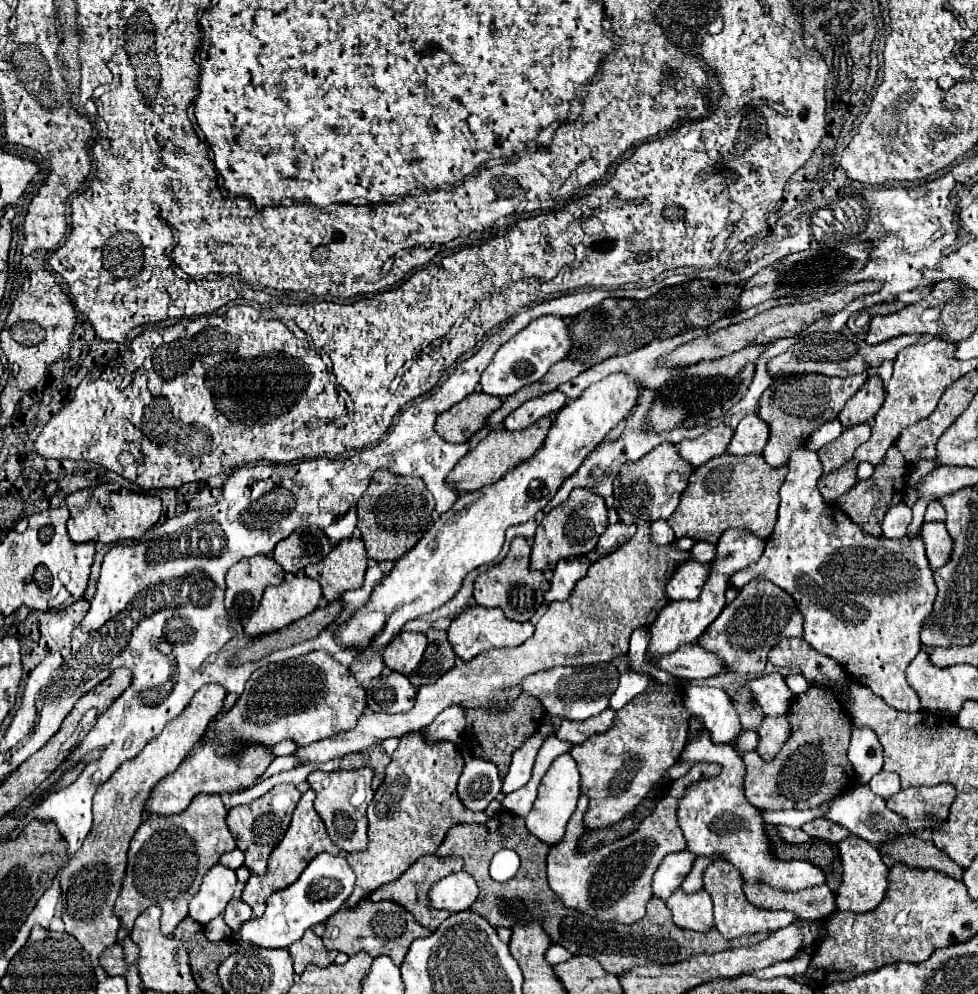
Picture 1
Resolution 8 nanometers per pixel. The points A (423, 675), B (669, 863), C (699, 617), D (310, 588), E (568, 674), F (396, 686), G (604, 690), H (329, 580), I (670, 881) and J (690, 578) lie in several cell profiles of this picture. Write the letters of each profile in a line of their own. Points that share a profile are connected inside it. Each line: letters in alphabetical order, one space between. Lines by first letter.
A
B I
C
D
E G
F
H
J

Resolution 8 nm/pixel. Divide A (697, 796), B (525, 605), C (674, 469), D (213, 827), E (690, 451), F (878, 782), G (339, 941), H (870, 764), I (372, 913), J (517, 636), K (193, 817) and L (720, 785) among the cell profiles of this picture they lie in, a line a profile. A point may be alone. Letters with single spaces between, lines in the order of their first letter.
A L
B
C
D K
E
F
G I
H
J

